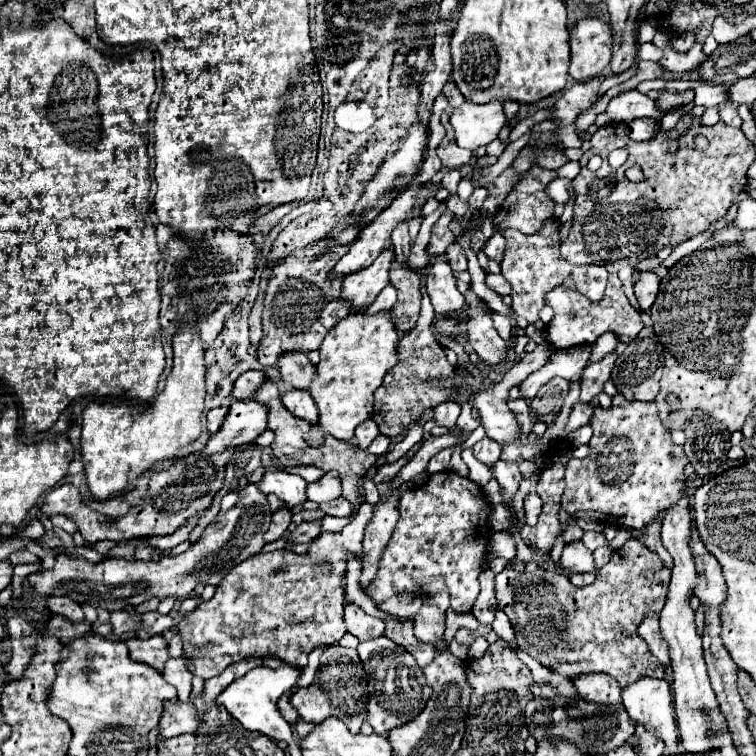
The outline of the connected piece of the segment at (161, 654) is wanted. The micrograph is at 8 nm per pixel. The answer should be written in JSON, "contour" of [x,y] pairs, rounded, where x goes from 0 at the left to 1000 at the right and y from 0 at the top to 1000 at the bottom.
{"contour":[[[201,840],[193,848],[188,848],[183,843],[172,843],[172,845],[167,845],[167,851],[172,858],[172,869],[177,874],[188,874],[188,877],[204,882],[206,888],[217,888],[217,880],[222,874],[222,851],[220,851],[217,840]]]}

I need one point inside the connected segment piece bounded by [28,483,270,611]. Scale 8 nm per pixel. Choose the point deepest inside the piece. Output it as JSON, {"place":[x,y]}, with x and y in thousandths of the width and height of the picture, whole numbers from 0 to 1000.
{"place":[311,708]}

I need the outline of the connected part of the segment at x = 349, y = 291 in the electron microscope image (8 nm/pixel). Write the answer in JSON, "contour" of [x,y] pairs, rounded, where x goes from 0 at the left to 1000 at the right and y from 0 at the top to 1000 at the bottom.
{"contour":[[[508,329],[489,353],[455,366],[452,393],[466,398],[466,411],[492,403],[497,390],[515,376],[515,358],[521,345],[519,329]]]}

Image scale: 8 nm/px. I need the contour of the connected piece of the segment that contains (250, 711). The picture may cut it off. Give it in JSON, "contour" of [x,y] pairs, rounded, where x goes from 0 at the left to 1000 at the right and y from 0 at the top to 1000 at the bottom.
{"contour":[[[373,877],[368,885],[357,885],[357,882],[339,882],[333,888],[328,888],[323,896],[312,898],[310,903],[304,903],[288,922],[286,922],[286,930],[296,933],[299,940],[315,951],[320,956],[323,964],[328,967],[341,967],[341,970],[349,970],[354,972],[357,978],[376,978],[381,983],[381,993],[389,996],[389,993],[397,993],[397,985],[394,980],[386,975],[386,962],[384,956],[370,946],[370,938],[368,938],[368,925],[386,914],[397,898],[399,888],[386,882],[386,880],[378,880]]]}

